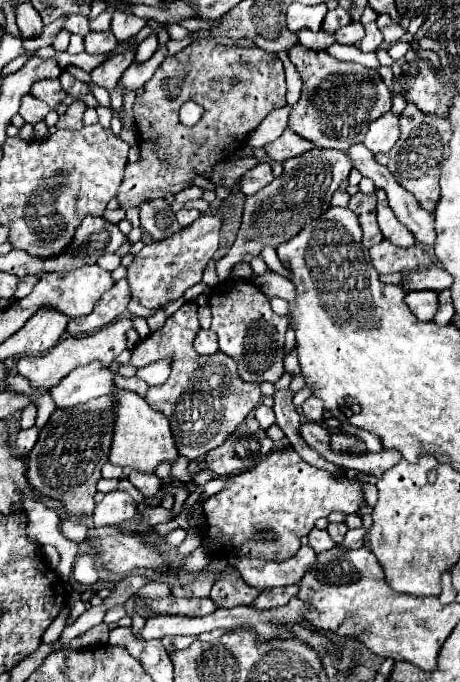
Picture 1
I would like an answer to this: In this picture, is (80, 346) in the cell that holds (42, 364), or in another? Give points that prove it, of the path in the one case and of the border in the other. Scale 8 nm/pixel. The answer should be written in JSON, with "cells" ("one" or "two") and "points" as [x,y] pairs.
{"cells":"one","points":[[61,360]]}

